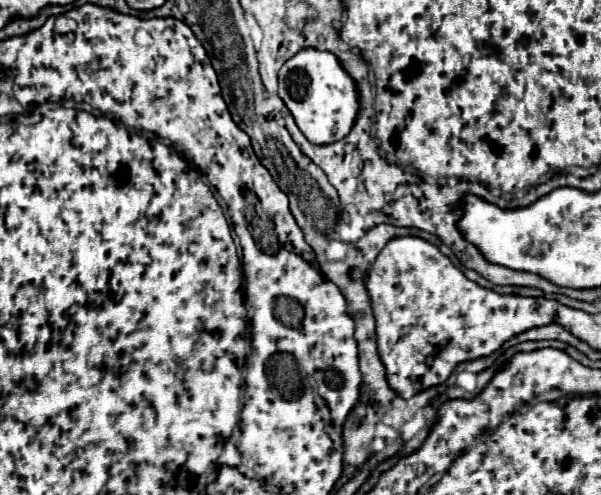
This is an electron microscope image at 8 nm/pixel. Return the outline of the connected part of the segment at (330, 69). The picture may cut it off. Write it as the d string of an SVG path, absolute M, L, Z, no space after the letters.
M301 49L279 71L279 97L291 111L301 133L315 145L327 145L343 139L357 117L355 81L343 71L337 57L327 51Z

